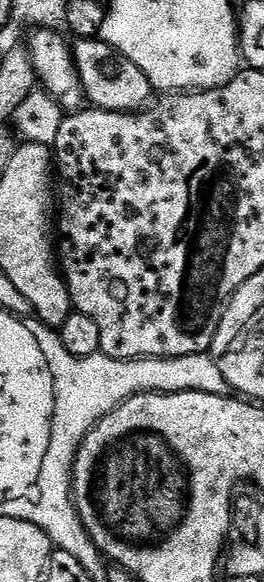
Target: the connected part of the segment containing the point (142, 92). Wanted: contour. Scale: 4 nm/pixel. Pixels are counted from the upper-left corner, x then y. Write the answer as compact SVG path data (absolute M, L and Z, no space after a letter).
M101 37L75 38L72 43L74 64L82 82L82 94L93 106L105 111L140 111L151 102L152 88L148 77L128 57L121 55Z

